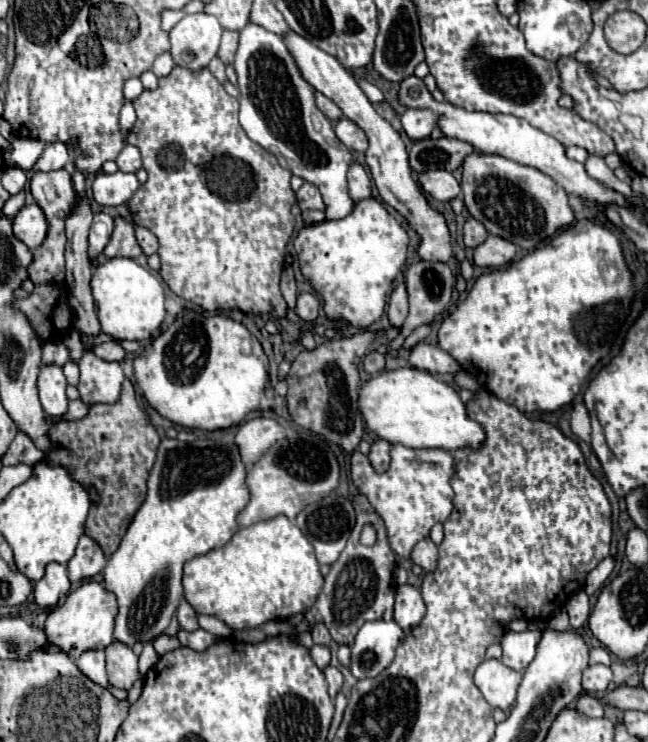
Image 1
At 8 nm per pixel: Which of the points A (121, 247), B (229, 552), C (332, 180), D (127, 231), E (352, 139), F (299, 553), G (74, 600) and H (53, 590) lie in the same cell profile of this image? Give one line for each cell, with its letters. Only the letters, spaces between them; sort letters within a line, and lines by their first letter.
A D
B F
C
E
G
H

